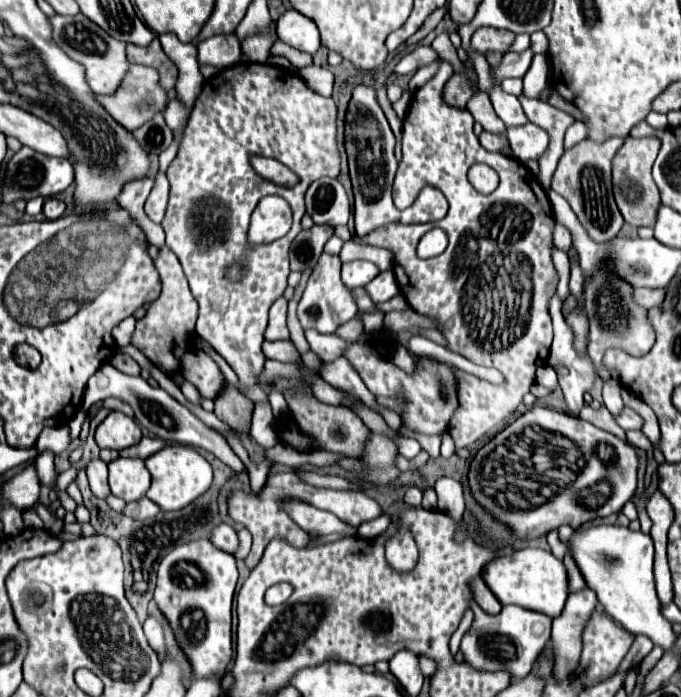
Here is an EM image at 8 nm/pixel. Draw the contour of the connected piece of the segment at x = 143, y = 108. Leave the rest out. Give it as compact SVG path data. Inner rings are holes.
M130 65L130 73L126 73L124 83L118 87L118 93L110 93L106 97L94 95L94 99L114 117L114 121L118 121L130 133L142 127L146 121L150 121L154 113L162 113L168 103L166 91L158 83L158 71L152 67L142 67L142 65Z

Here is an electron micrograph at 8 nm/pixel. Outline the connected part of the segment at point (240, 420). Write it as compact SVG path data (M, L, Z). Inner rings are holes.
M226 385L222 395L214 403L216 403L214 415L220 421L228 423L230 429L240 433L240 435L250 433L250 419L252 419L254 403L250 399L246 399L236 387Z

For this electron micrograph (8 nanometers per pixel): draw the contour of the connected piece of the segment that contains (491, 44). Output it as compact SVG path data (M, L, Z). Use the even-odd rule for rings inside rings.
M478 27L472 35L472 47L480 53L486 51L500 51L506 53L506 49L512 45L514 41L514 33L506 31L506 29L494 29L494 27Z

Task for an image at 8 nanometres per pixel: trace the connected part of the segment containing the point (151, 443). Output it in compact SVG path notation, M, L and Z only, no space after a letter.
M142 437L140 443L128 447L128 449L122 449L118 455L120 457L138 457L138 459L146 459L150 455L154 455L156 451L160 451L162 447L166 447L164 441L160 439L150 439L150 437Z

